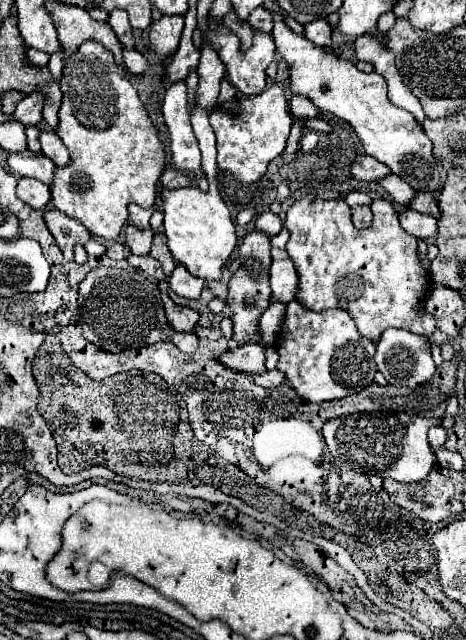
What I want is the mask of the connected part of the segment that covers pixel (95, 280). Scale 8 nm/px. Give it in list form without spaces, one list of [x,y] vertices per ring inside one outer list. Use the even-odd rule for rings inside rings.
[[[96,267],[80,283],[78,305],[82,313],[80,315],[82,333],[88,341],[110,353],[136,349],[166,339],[170,339],[182,353],[194,353],[198,347],[198,337],[194,333],[178,333],[178,331],[192,331],[200,315],[194,309],[176,305],[168,295],[164,295],[162,299],[158,285],[146,273]],[[162,299],[164,299],[164,307],[162,307]],[[164,309],[166,309],[166,317],[164,317]],[[168,323],[176,331],[170,331]]]

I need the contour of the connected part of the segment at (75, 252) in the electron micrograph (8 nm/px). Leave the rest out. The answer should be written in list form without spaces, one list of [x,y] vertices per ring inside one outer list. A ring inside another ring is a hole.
[[[58,209],[46,211],[44,213],[44,221],[46,221],[52,237],[56,239],[60,251],[64,253],[64,257],[68,261],[74,259],[78,264],[84,264],[88,259],[88,254],[82,245],[90,241],[88,229],[82,227],[80,221],[74,221],[70,217],[66,217]],[[74,245],[76,245],[75,249]]]

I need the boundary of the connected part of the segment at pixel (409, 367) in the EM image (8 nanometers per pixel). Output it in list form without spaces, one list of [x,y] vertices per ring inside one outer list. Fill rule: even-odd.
[[[386,329],[376,345],[376,365],[378,371],[386,377],[390,385],[406,385],[416,387],[420,383],[426,383],[432,379],[436,371],[436,363],[432,359],[432,345],[428,337],[414,335],[406,329]]]

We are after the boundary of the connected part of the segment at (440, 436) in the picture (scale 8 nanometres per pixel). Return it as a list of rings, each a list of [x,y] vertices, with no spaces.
[[[432,427],[430,431],[428,431],[428,441],[430,441],[430,445],[432,445],[432,449],[440,449],[442,445],[444,445],[444,441],[446,441],[446,429],[444,427]]]

